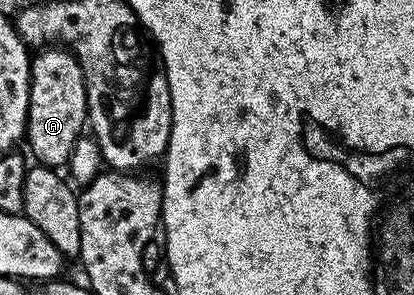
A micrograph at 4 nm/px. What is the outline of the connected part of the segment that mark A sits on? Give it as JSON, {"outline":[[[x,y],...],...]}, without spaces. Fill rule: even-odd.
{"outline":[[[43,49],[31,61],[31,88],[27,110],[26,146],[31,146],[36,164],[59,169],[70,160],[75,142],[87,123],[87,90],[83,70],[66,49]]]}

